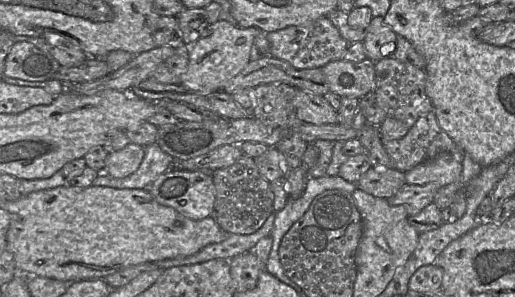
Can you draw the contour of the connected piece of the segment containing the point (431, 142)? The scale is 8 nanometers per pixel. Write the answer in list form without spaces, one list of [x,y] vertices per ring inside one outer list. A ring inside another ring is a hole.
[[[434,110],[420,117],[403,138],[384,140],[383,146],[394,168],[404,173],[439,154],[450,154],[460,163],[465,155],[440,128]]]

